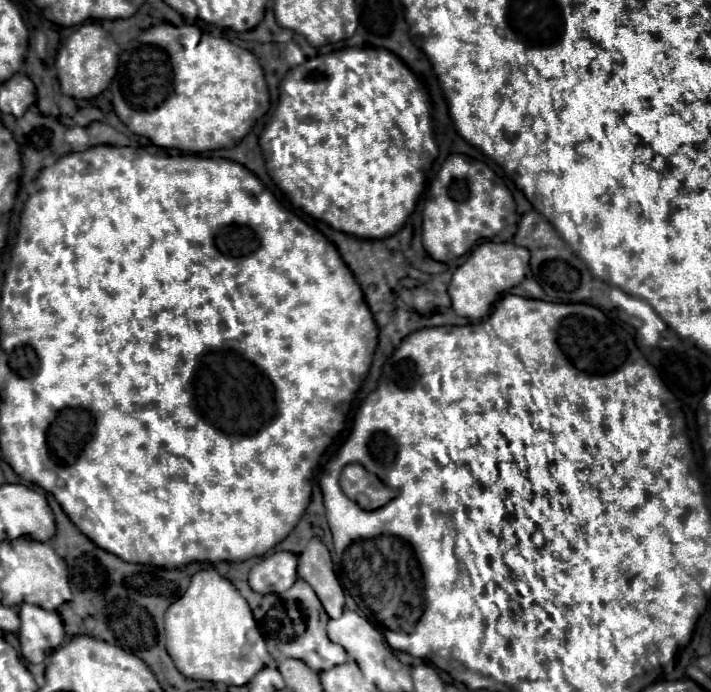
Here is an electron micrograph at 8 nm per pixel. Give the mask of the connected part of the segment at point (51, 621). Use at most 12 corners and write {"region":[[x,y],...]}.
{"region":[[20,607],[22,655],[52,653],[65,631],[56,611]]}

